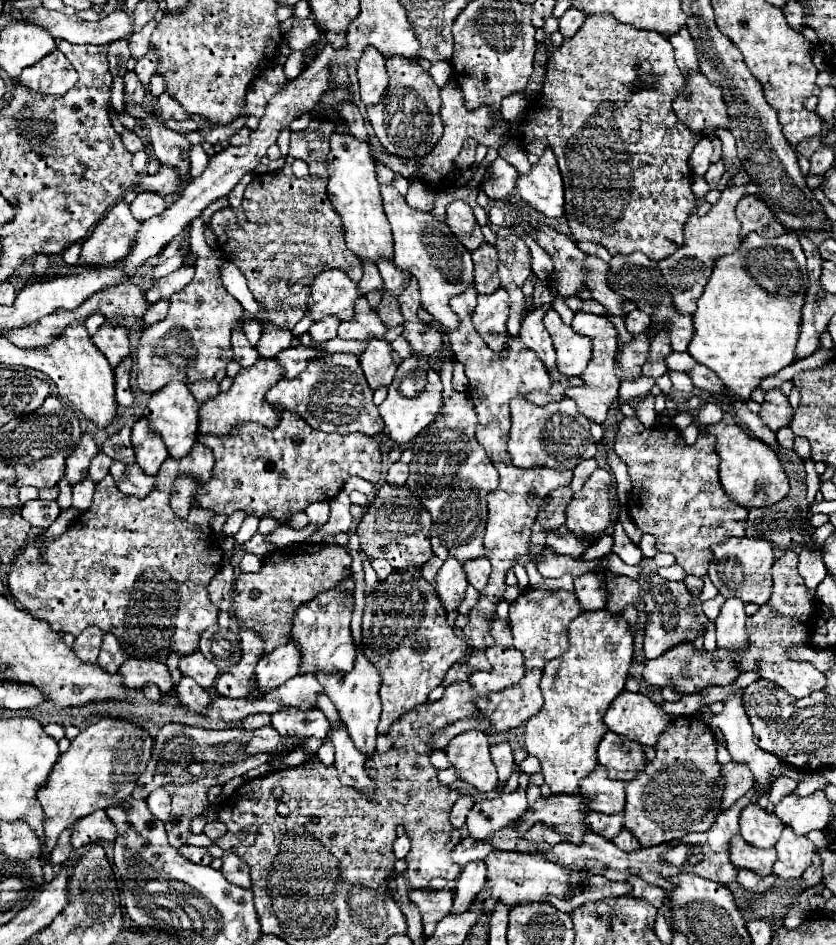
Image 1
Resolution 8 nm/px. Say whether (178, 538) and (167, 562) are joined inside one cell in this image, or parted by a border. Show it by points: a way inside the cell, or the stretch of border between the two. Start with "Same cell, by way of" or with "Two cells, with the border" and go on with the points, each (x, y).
Same cell, by way of (174, 549)

